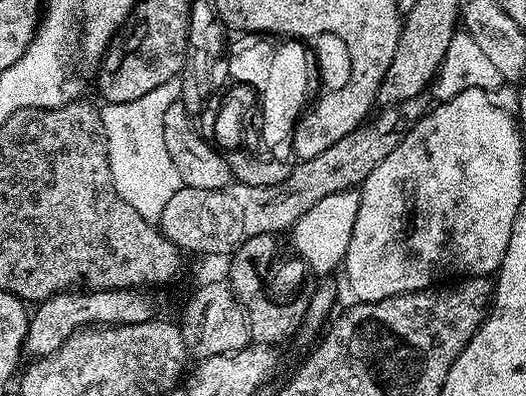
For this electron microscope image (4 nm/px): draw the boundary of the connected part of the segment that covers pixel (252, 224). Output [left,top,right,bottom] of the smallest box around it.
[158,95,429,256]

